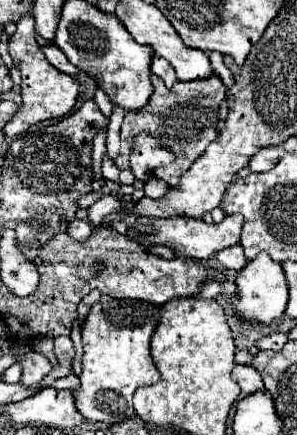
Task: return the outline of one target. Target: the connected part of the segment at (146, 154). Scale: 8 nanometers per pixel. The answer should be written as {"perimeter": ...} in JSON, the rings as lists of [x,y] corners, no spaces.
{"perimeter":[[[139,136],[133,144],[133,152],[131,152],[131,170],[135,174],[137,180],[147,182],[153,174],[153,168],[159,166],[167,166],[175,160],[175,156],[161,148],[151,136]]]}

